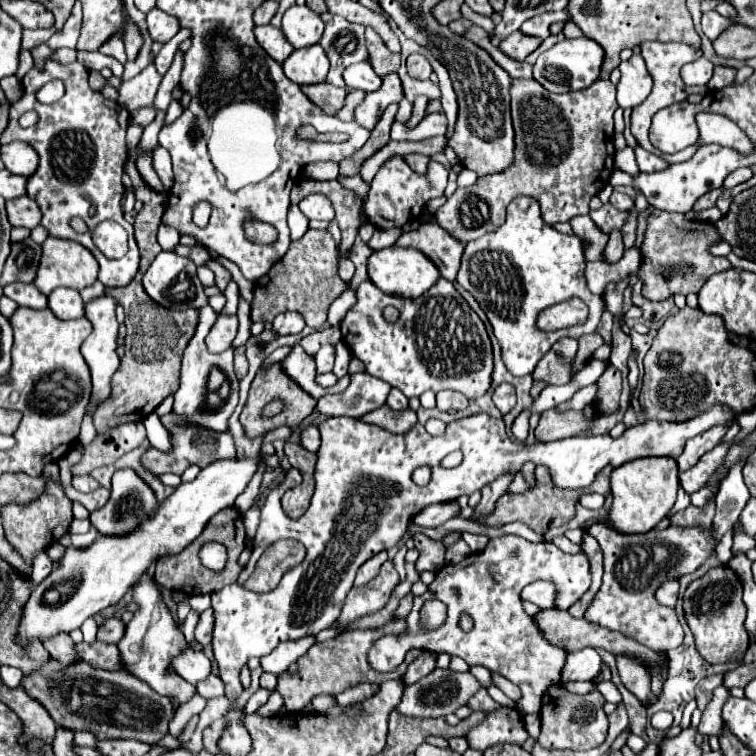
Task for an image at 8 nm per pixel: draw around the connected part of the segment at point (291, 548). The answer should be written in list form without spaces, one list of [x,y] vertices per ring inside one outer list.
[[[286,539],[286,541],[272,543],[264,551],[262,559],[258,561],[258,565],[254,569],[254,575],[248,579],[248,589],[258,591],[258,593],[276,589],[282,575],[288,569],[300,565],[304,561],[304,555],[306,555],[306,549],[298,541]]]

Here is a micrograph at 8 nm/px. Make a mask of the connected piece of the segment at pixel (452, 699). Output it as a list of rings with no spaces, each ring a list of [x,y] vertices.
[[[436,667],[430,675],[422,677],[418,683],[406,685],[402,699],[396,705],[396,711],[412,717],[444,717],[448,713],[454,713],[458,707],[466,705],[468,699],[478,689],[480,689],[480,681],[472,673],[454,673],[452,669]]]

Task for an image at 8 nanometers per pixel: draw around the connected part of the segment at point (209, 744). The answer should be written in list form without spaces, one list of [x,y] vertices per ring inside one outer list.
[[[214,721],[214,723],[212,723],[210,727],[206,727],[204,733],[202,733],[204,747],[206,747],[206,751],[210,751],[212,755],[216,753],[216,741],[218,741],[222,729],[224,729],[224,721]]]

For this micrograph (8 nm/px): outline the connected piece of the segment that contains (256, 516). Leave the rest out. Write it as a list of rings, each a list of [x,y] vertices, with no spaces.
[[[254,505],[252,509],[248,509],[244,513],[244,527],[246,527],[246,533],[248,533],[248,541],[252,541],[252,537],[256,535],[258,523],[260,523],[260,507]]]

